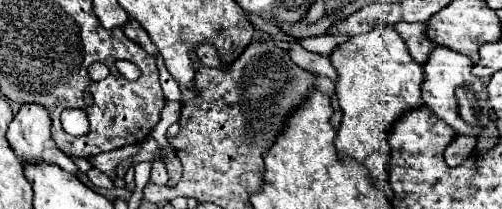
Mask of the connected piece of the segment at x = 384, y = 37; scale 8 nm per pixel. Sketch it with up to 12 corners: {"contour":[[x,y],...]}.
{"contour":[[393,25],[337,45],[337,151],[388,178],[385,131],[423,105]]}

